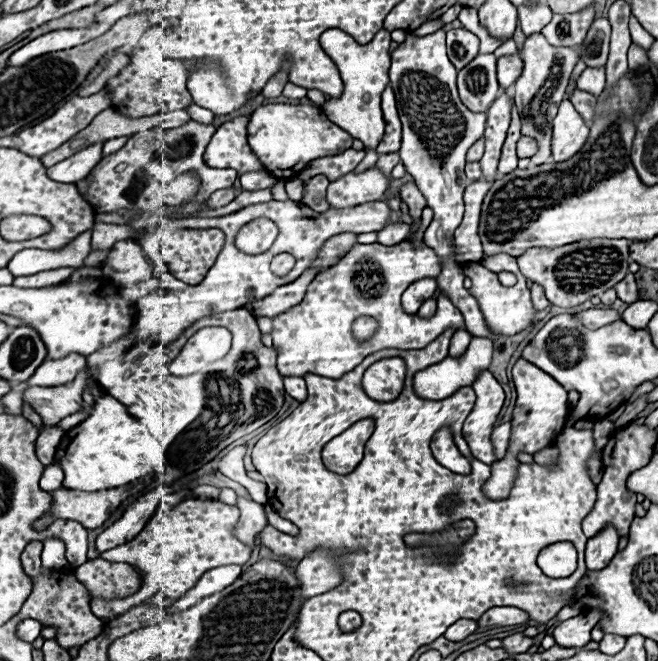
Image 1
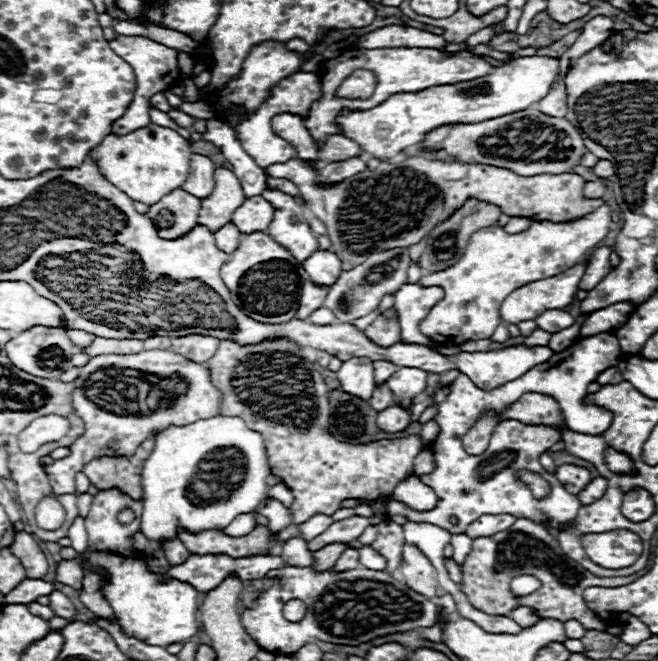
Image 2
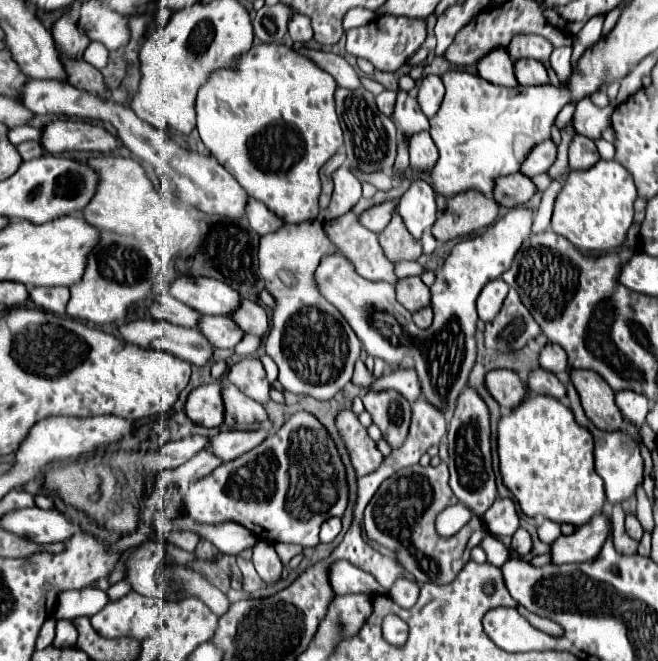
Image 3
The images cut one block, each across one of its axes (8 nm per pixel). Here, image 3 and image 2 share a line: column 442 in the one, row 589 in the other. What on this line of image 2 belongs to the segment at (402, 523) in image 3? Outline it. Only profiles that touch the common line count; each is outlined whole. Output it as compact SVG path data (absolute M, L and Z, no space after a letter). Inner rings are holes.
M518 518L514 526L508 530L502 530L492 536L482 536L472 542L472 550L466 556L466 562L462 564L462 590L470 598L470 604L486 614L494 616L508 616L508 612L522 604L536 610L540 618L558 618L560 622L566 622L570 618L578 618L586 630L600 630L604 628L604 620L598 614L592 614L582 598L584 588L598 584L600 578L592 576L586 568L582 568L578 562L566 558L566 554L560 550L558 542L546 534L542 526L528 518ZM520 574L532 574L542 582L542 588L532 592L530 596L524 596L520 600L512 598L510 582L514 576Z

